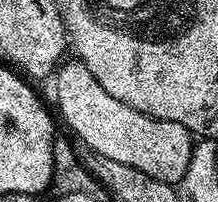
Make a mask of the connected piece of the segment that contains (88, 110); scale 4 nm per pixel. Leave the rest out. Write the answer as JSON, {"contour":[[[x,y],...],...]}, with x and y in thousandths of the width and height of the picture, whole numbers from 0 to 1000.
{"contour":[[[353,287],[321,292],[307,292],[261,342],[266,401],[248,416],[252,446],[266,450],[271,559],[261,554],[261,569],[275,594],[275,569],[284,569],[289,604],[326,634],[317,649],[362,698],[376,688],[399,713],[390,728],[408,748],[477,762],[477,782],[518,782],[528,802],[569,802],[569,822],[624,822],[624,842],[642,842],[757,911],[812,916],[862,842],[862,802],[881,802],[881,743],[899,708],[881,658],[844,624],[826,624],[826,604],[697,584],[679,564],[615,545],[606,525],[550,505],[550,485],[514,485],[495,465],[495,446],[477,446],[477,426],[459,426],[459,406],[440,406],[440,386],[422,386],[422,347],[404,347],[404,327],[385,327]]]}

